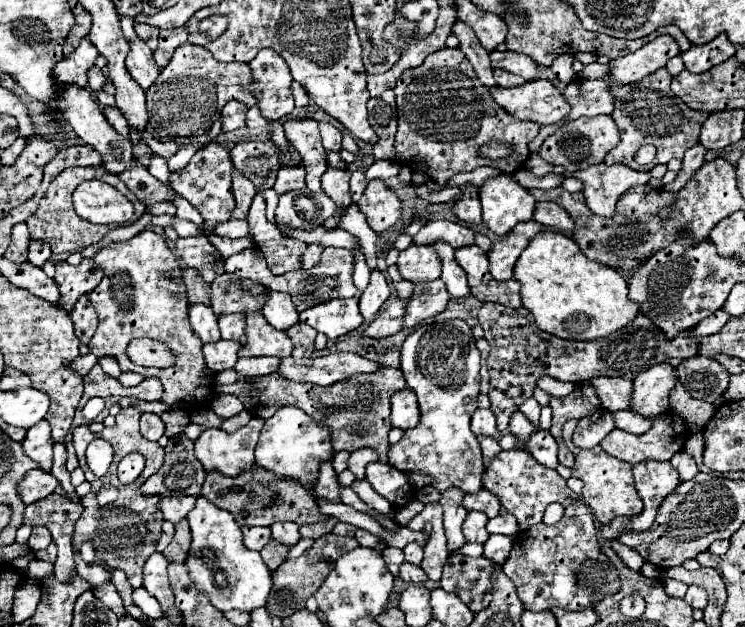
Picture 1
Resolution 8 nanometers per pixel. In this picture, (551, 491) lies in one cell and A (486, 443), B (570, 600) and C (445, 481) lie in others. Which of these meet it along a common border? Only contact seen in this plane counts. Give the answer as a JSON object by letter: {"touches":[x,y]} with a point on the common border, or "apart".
{"A":{"touches":[493,457]},"B":{"touches":[530,527]},"C":{"touches":[481,477]}}

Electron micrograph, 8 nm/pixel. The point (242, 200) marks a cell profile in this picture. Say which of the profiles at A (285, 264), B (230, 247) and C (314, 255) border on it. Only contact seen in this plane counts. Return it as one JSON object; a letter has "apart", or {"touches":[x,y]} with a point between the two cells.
{"A":{"touches":[250,205]},"B":"apart","C":"apart"}

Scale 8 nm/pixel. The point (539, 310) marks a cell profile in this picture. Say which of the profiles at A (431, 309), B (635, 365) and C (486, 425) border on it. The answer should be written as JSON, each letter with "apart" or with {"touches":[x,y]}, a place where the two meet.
{"A":"apart","B":{"touches":[570,338]},"C":"apart"}

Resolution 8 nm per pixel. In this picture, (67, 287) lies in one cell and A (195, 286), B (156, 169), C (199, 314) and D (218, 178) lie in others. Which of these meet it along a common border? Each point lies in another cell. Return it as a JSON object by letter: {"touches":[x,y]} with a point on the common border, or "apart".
{"A":"apart","B":"apart","C":"apart","D":"apart"}

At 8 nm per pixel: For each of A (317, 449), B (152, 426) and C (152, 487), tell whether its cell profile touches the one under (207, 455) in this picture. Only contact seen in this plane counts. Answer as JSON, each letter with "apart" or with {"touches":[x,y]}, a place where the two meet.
{"A":{"touches":[257,441]},"B":"apart","C":{"touches":[198,459]}}

